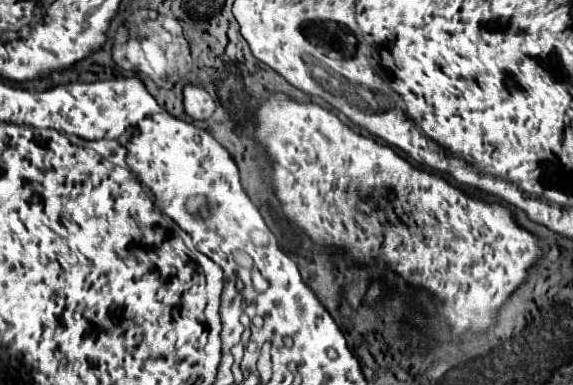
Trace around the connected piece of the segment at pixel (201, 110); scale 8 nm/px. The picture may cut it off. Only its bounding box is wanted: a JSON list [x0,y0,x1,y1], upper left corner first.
[184,84,216,120]

